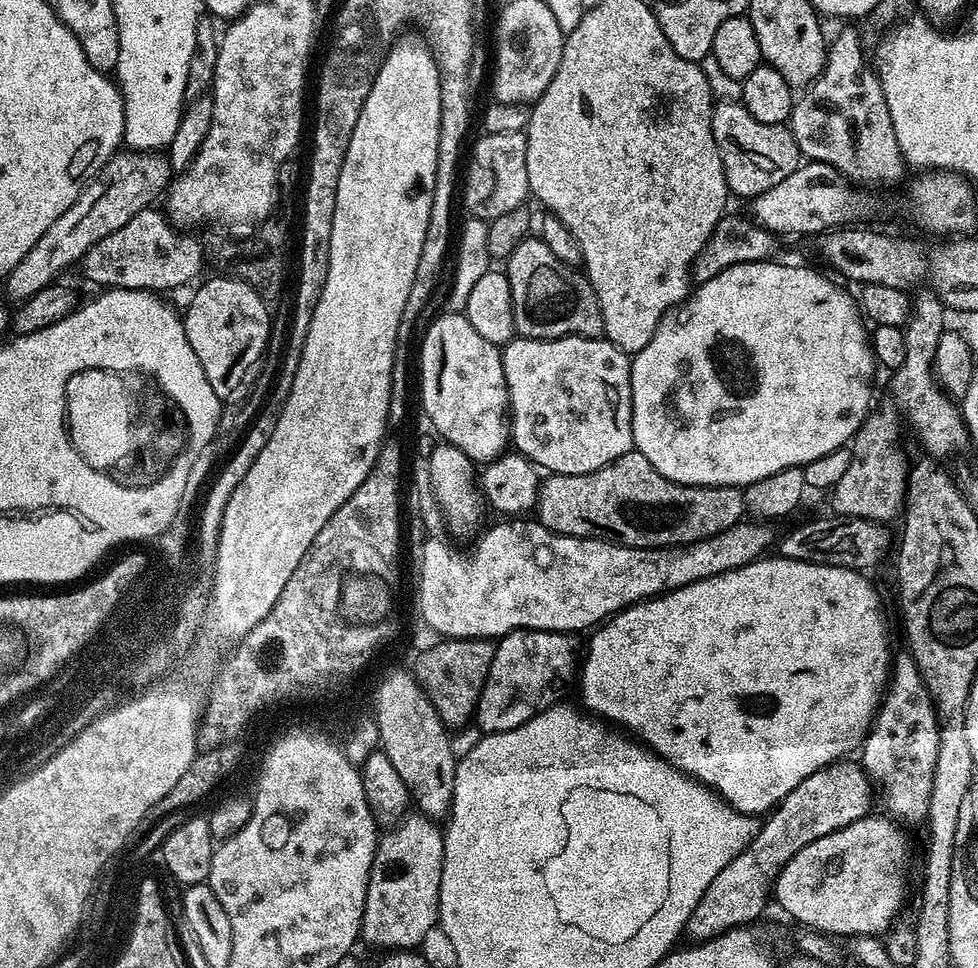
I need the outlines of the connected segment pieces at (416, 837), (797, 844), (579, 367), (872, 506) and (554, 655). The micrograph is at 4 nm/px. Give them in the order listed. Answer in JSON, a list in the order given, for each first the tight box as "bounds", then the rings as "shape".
[{"bounds":[360,814,444,950],"shape":[[[405,814],[379,837],[376,842],[374,862],[370,866],[370,878],[366,886],[364,917],[360,927],[363,943],[373,944],[379,950],[412,950],[431,934],[440,918],[440,883],[442,882],[442,858],[444,834],[433,817],[423,814]]]},{"bounds":[686,762,874,941],"shape":[[[856,762],[842,763],[832,763],[810,774],[810,778],[802,778],[802,782],[798,782],[798,786],[767,813],[765,820],[768,821],[757,827],[754,839],[734,862],[730,862],[730,866],[714,877],[714,882],[706,886],[706,894],[702,894],[698,906],[694,906],[686,929],[693,941],[708,940],[732,928],[756,922],[768,900],[770,904],[778,874],[802,846],[810,846],[810,842],[818,842],[818,838],[826,838],[826,834],[834,834],[834,830],[842,830],[842,826],[850,826],[850,822],[858,822],[873,811],[874,785],[863,767]]]},{"bounds":[500,336,633,474],"shape":[[[525,336],[513,338],[509,344],[503,345],[500,357],[506,374],[508,386],[508,407],[510,409],[510,444],[515,451],[527,460],[531,460],[537,469],[548,474],[590,474],[594,470],[602,470],[610,462],[622,458],[622,454],[633,451],[632,443],[632,391],[630,390],[630,374],[632,365],[629,353],[614,346],[607,338],[594,336],[563,336],[553,340],[531,340]]]},{"bounds":[831,412,910,522],"shape":[[[876,412],[865,419],[851,441],[852,457],[842,482],[831,489],[832,508],[837,517],[853,516],[877,522],[889,522],[901,515],[904,494],[908,490],[910,460],[900,449],[900,424],[892,412]]]},{"bounds":[474,628,578,734],"shape":[[[523,628],[522,630],[514,630],[510,634],[499,637],[496,644],[496,653],[494,658],[490,662],[490,674],[486,674],[486,682],[482,686],[482,694],[478,698],[476,703],[476,715],[474,717],[474,724],[477,724],[481,729],[481,733],[487,734],[489,732],[501,732],[502,730],[514,730],[514,726],[522,726],[522,722],[526,722],[531,716],[537,716],[543,708],[550,708],[553,704],[557,703],[561,699],[560,691],[564,688],[564,683],[568,679],[575,677],[578,672],[578,648],[576,652],[576,640],[575,635],[566,632],[547,632],[546,630],[530,630],[529,628]]]}]

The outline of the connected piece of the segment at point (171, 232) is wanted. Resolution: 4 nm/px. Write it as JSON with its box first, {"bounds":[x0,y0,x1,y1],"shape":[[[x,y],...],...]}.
{"bounds":[82,207,205,294],"shape":[[[155,207],[143,208],[126,222],[126,226],[114,230],[114,234],[106,234],[102,242],[95,244],[82,261],[85,278],[104,284],[100,286],[105,289],[129,288],[157,294],[190,283],[204,268],[205,245],[188,233],[191,231],[181,230],[173,224],[163,211],[156,211]]]}

